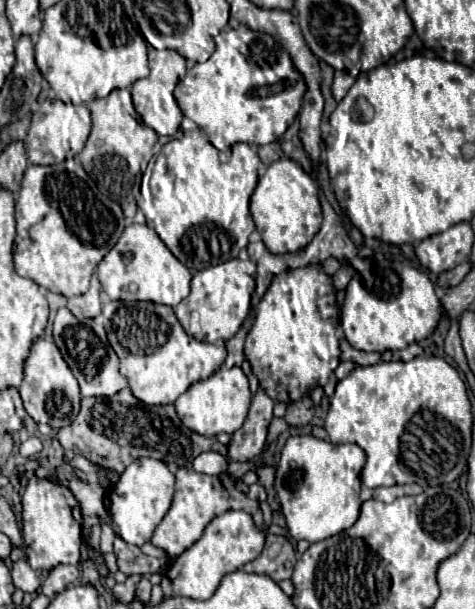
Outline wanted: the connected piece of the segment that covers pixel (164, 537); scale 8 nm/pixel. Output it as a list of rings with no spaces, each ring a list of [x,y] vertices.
[[[182,467],[176,471],[176,493],[172,499],[172,507],[164,515],[162,523],[156,527],[156,531],[152,535],[152,543],[156,547],[164,549],[174,559],[202,537],[206,525],[216,515],[222,515],[228,509],[244,509],[254,515],[258,511],[258,503],[250,501],[246,497],[246,493],[240,493],[236,489],[234,479],[228,473],[220,473],[220,477],[212,477],[212,475],[196,473],[194,469]]]

